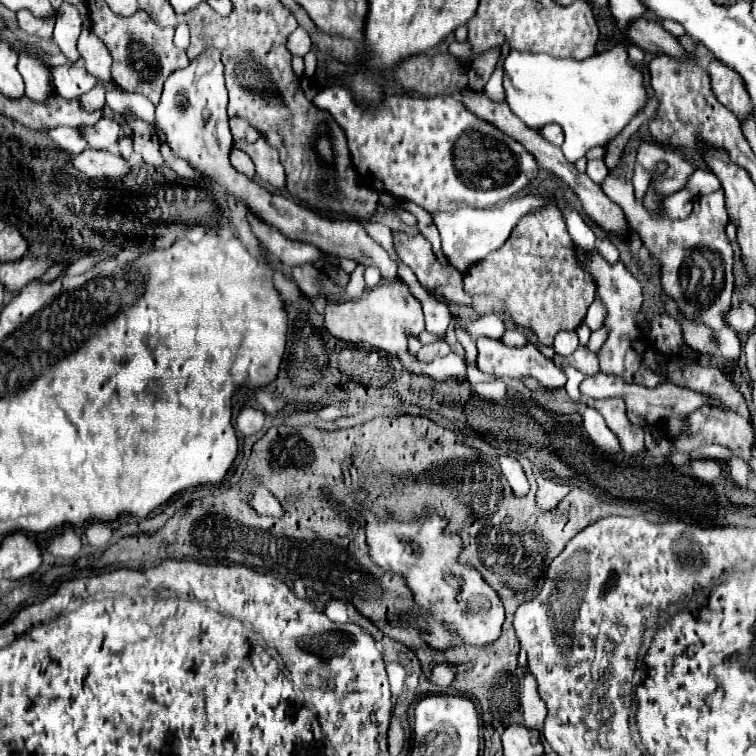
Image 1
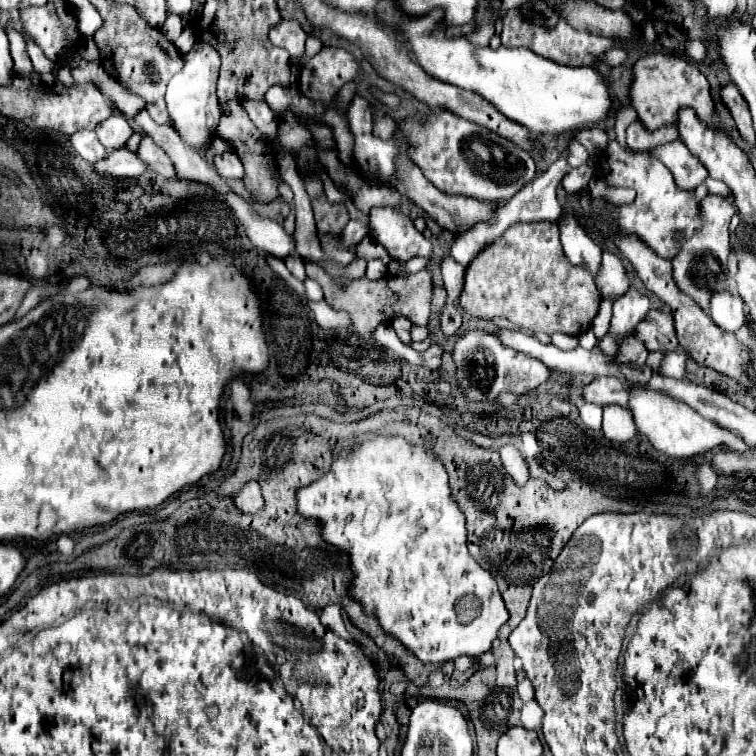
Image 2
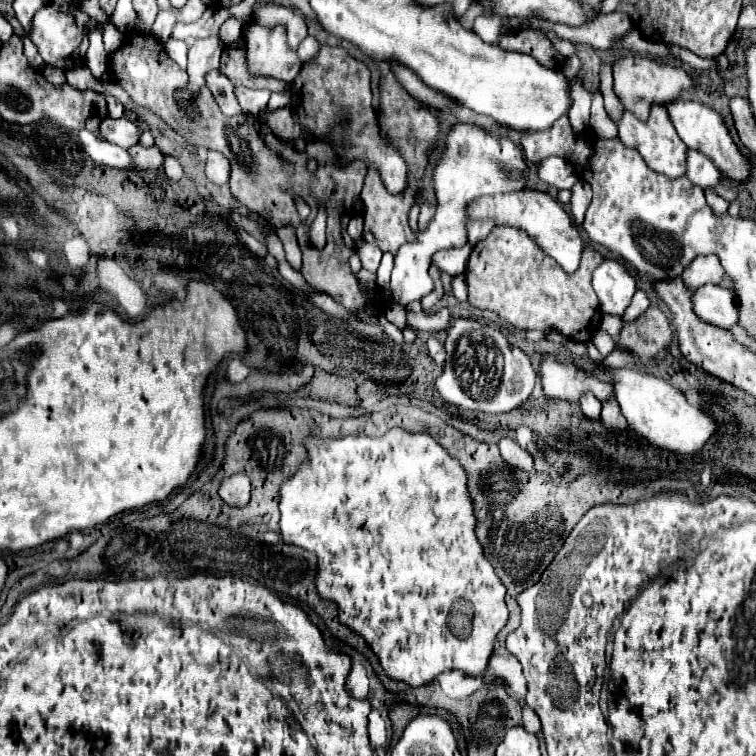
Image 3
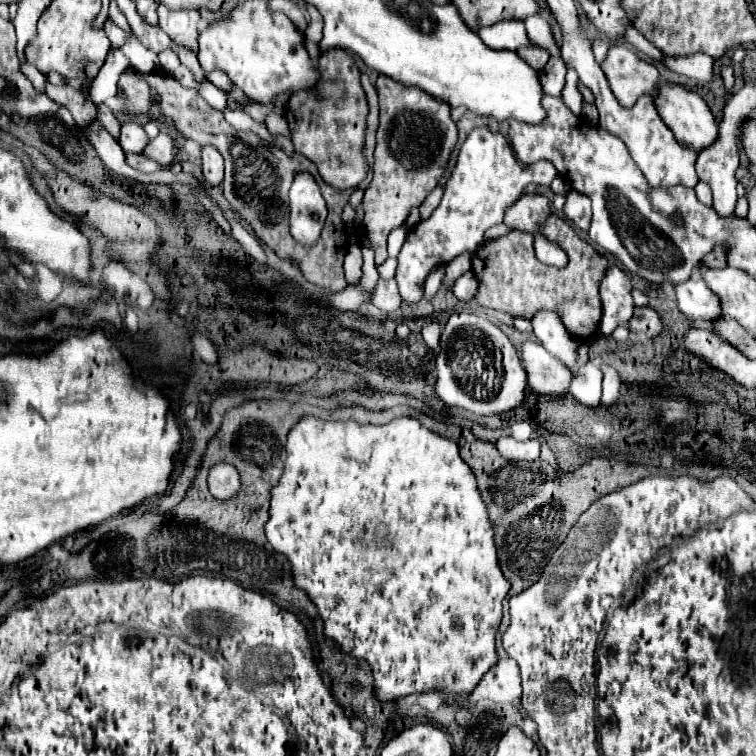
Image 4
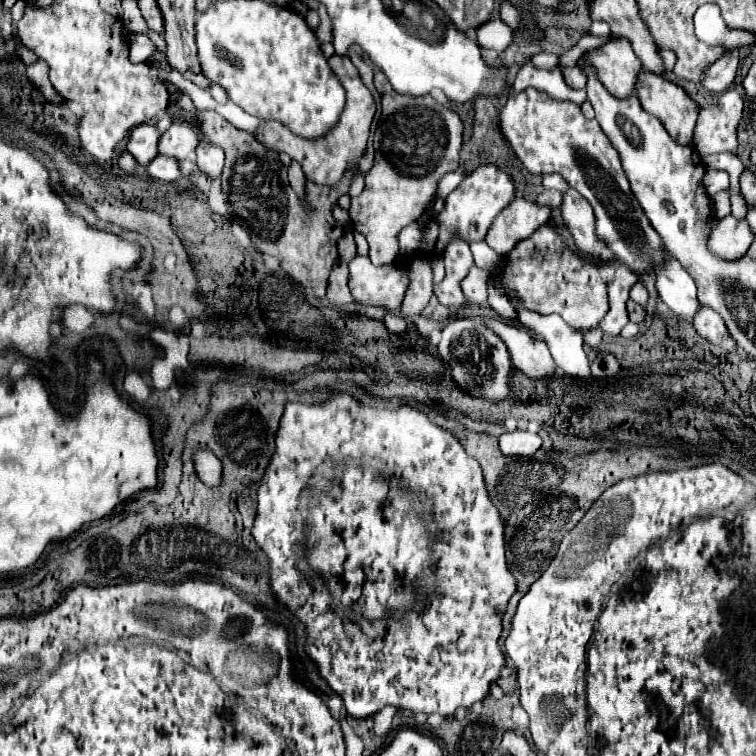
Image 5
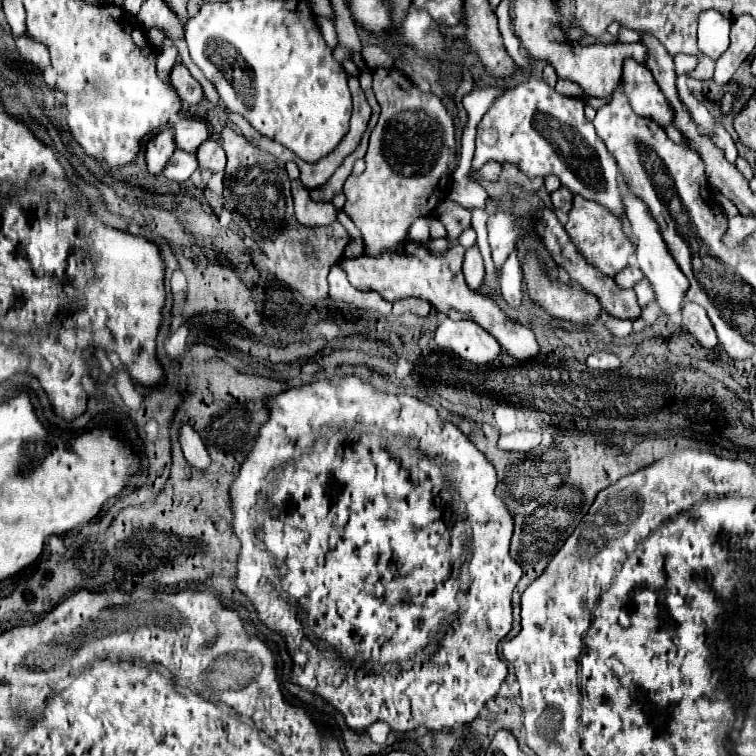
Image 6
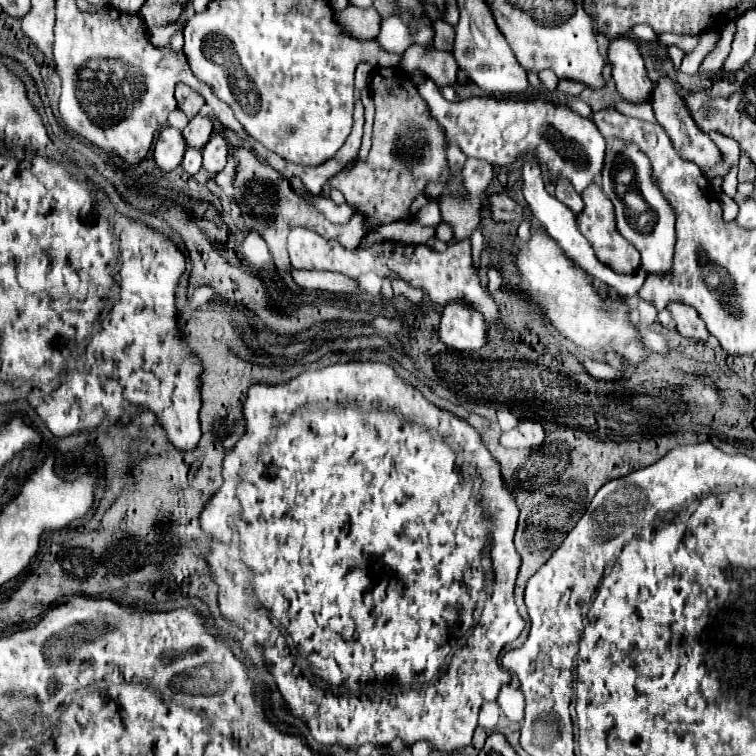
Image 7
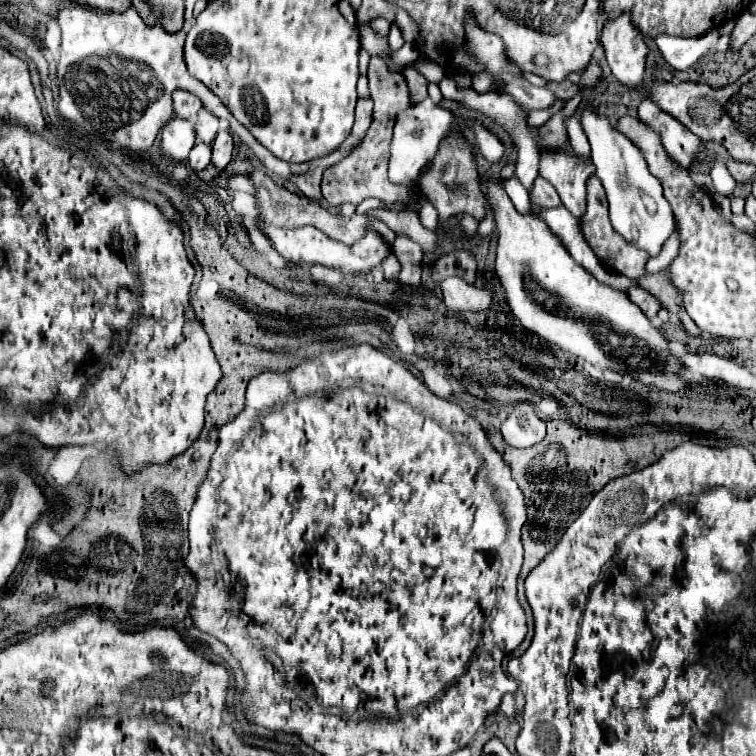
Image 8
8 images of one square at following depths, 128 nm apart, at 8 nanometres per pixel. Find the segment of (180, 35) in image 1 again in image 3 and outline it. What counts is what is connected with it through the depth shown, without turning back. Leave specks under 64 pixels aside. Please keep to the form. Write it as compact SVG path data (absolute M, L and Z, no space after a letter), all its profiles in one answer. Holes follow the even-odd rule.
M168 40L166 42L166 52L172 54L176 64L182 64L182 68L186 68L186 54L188 54L188 44L186 42L182 42L182 40Z

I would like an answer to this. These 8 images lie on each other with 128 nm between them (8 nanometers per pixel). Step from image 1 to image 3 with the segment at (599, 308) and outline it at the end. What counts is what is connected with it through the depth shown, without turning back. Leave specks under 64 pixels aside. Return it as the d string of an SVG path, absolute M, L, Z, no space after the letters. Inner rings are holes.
M602 314L600 330L606 330L612 338L616 338L618 332L620 332L620 328L622 328L622 320L618 316L606 316L606 314Z

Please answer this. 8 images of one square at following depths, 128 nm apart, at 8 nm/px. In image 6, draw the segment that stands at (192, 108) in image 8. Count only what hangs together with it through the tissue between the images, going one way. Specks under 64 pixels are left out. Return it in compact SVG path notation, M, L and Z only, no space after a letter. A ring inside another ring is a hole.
M182 60L176 62L176 66L172 68L172 84L178 90L178 96L182 98L182 102L186 104L196 104L202 98L202 86L200 82L188 72L188 68L182 64Z

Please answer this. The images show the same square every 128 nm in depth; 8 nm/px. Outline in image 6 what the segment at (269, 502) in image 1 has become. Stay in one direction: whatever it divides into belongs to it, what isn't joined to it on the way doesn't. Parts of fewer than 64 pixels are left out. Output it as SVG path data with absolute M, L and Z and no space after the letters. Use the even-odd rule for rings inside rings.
M184 426L180 430L180 444L182 444L182 452L184 452L188 464L204 472L210 464L210 456L208 456L206 446L202 444L198 432L192 426Z

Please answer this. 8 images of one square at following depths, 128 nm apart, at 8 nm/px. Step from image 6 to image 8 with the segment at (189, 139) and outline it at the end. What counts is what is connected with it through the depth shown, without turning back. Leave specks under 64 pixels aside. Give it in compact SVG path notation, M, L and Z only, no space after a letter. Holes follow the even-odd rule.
M202 108L202 112L198 112L198 118L194 122L194 132L198 142L210 144L218 132L218 118Z

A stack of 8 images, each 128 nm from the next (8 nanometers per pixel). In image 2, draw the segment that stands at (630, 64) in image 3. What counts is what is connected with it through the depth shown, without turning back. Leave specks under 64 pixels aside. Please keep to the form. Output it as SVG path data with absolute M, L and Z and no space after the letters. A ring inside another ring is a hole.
M656 52L640 58L634 64L634 82L630 90L630 100L638 118L644 122L648 130L662 128L666 124L678 122L680 108L692 108L700 120L708 126L716 126L716 104L710 94L710 86L706 76L688 60L674 56L670 52Z

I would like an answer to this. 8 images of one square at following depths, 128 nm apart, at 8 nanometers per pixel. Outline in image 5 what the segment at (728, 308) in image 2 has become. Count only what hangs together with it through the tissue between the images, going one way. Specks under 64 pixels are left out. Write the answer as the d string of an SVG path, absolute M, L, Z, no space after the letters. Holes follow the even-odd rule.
M668 260L656 268L656 290L664 304L680 318L694 318L694 312L700 308L696 284L678 260Z

